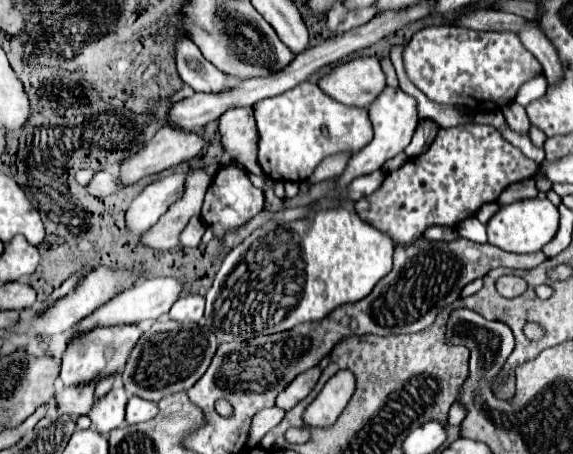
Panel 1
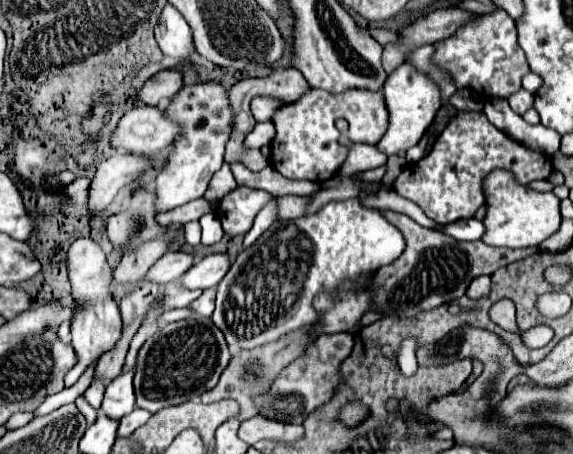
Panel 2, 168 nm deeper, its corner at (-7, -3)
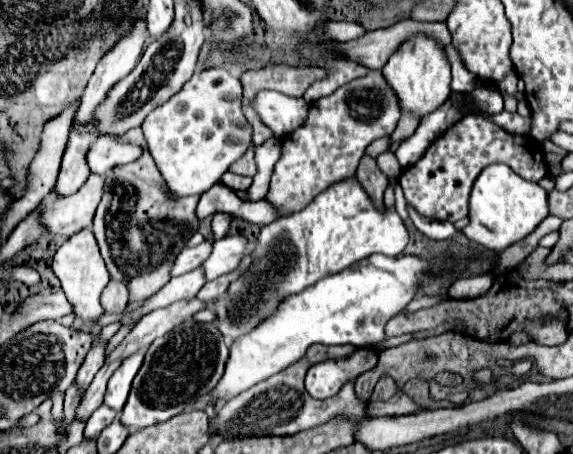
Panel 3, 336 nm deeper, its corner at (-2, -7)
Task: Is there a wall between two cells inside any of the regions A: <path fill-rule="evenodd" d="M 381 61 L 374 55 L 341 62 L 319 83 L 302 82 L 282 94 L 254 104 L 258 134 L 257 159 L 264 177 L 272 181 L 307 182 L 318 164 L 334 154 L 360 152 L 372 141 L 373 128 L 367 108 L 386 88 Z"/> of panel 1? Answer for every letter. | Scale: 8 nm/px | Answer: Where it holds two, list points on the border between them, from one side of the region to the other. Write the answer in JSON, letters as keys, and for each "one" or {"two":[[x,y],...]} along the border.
{"A":{"two":[[317,84],[325,93],[340,103],[346,106],[366,109]]}}

